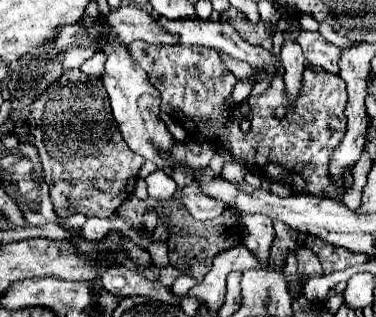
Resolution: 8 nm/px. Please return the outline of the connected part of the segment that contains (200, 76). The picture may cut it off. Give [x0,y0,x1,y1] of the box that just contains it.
[127,45,353,197]

